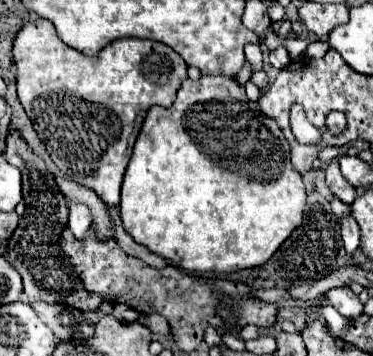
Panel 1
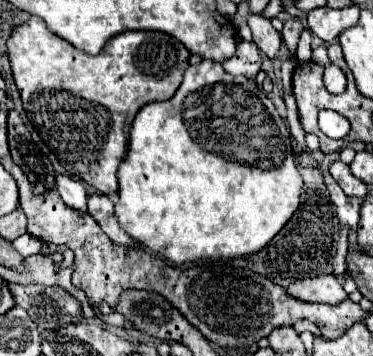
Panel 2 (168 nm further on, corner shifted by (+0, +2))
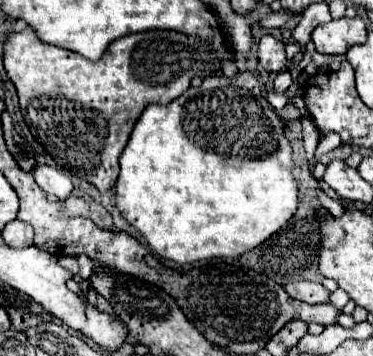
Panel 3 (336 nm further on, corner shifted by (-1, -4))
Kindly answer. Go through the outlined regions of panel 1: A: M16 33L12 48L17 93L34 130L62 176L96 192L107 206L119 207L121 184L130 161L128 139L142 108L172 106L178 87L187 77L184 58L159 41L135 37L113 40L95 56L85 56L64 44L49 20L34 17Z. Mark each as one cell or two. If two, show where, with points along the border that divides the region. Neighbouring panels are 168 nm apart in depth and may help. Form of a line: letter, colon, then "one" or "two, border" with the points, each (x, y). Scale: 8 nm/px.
A: one

